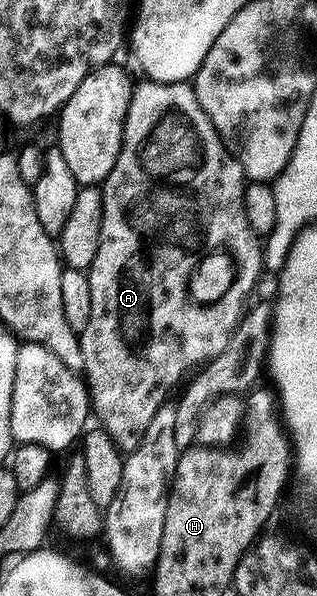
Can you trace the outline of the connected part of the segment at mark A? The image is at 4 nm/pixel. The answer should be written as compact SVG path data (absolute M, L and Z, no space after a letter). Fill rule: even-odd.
M143 80L131 92L127 115L123 121L123 139L119 145L119 155L109 172L109 176L101 184L103 191L103 219L101 220L101 236L97 244L97 256L93 256L93 264L86 271L89 280L89 293L93 296L93 312L89 316L89 324L79 334L78 361L83 361L82 377L86 382L89 395L89 406L99 417L98 425L107 431L107 435L117 443L120 450L130 452L141 440L153 416L162 409L168 401L167 393L171 386L178 387L184 381L185 370L194 371L217 357L227 347L233 333L233 320L244 313L248 305L247 297L256 293L259 275L264 273L263 246L260 235L249 228L249 216L245 216L245 188L247 182L241 164L228 150L218 132L213 128L209 116L201 108L195 95L194 85L187 82L154 82ZM221 260L225 264L235 265L235 279L231 282L231 294L235 298L223 298L212 306L194 306L190 302L193 297L193 284L207 284L207 262Z

